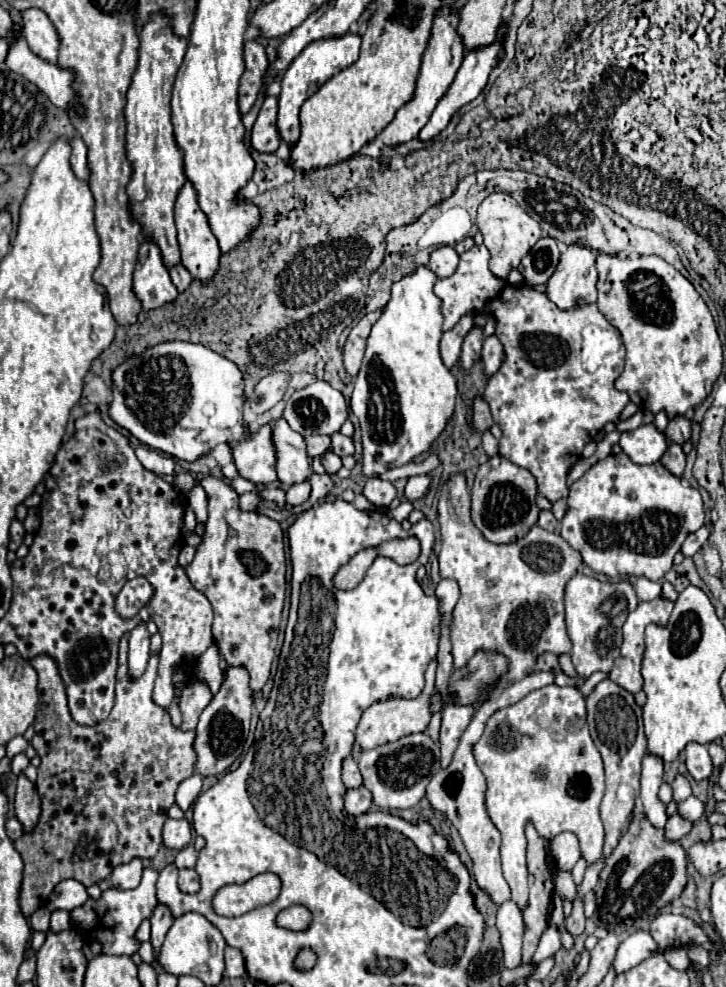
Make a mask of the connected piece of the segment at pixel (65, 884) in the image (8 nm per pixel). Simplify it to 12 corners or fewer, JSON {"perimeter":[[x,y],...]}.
{"perimeter":[[63,880],[49,896],[49,910],[67,910],[87,902],[77,880]]}

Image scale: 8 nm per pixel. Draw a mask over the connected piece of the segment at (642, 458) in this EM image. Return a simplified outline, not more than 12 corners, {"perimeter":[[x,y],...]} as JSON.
{"perimeter":[[655,424],[623,432],[619,446],[635,464],[655,464],[669,438]]}

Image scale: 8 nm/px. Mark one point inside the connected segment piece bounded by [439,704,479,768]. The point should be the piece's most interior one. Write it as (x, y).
(455, 718)

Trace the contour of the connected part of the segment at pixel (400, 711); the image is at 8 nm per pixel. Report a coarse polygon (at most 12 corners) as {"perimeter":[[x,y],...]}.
{"perimeter":[[437,660],[413,700],[383,700],[363,712],[361,750],[423,732],[431,720]]}

